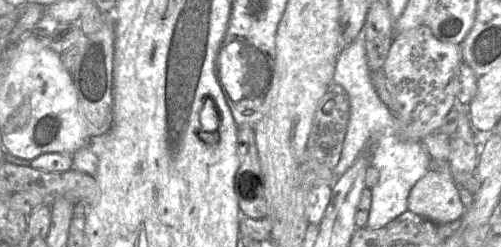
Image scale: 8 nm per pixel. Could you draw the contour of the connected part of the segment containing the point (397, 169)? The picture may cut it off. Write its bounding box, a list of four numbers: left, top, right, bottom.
[332,27,432,229]

